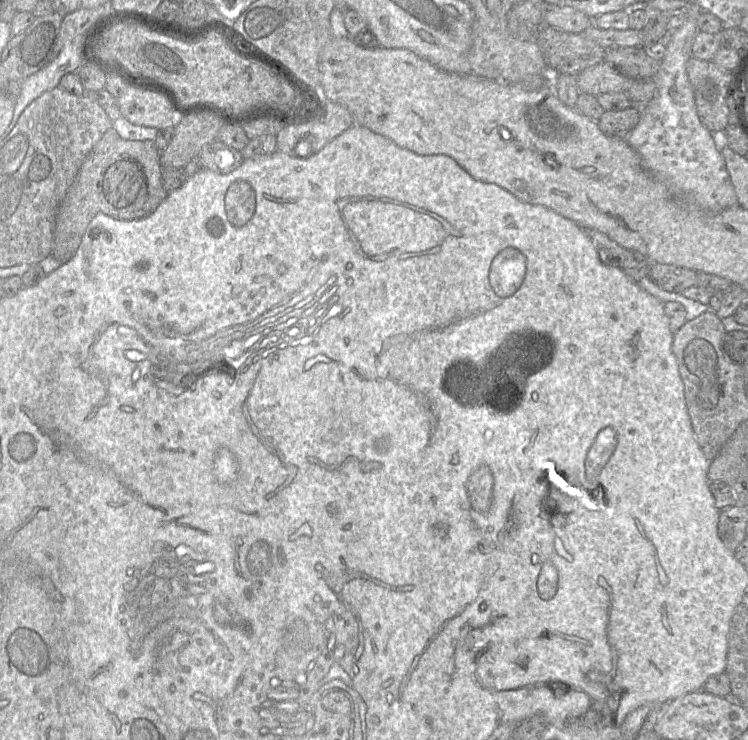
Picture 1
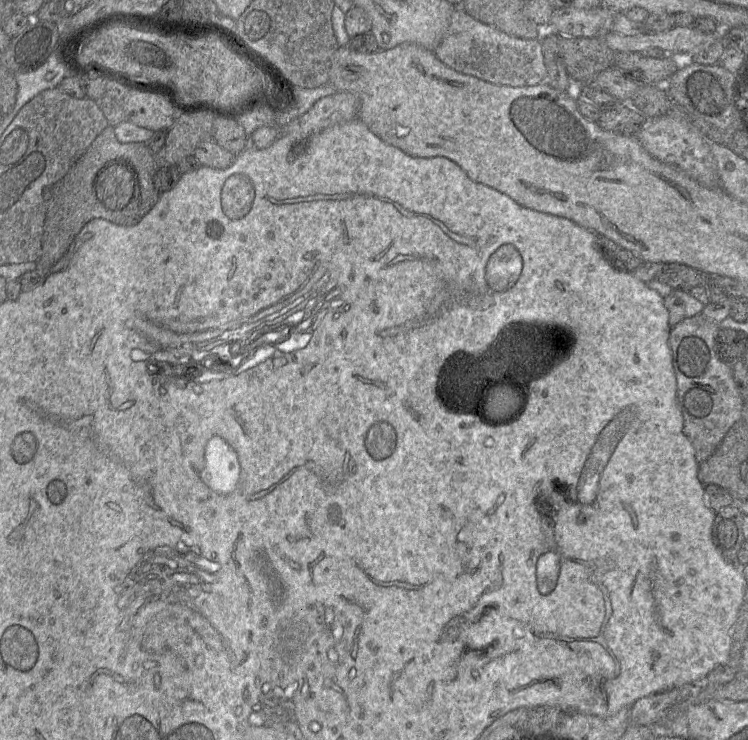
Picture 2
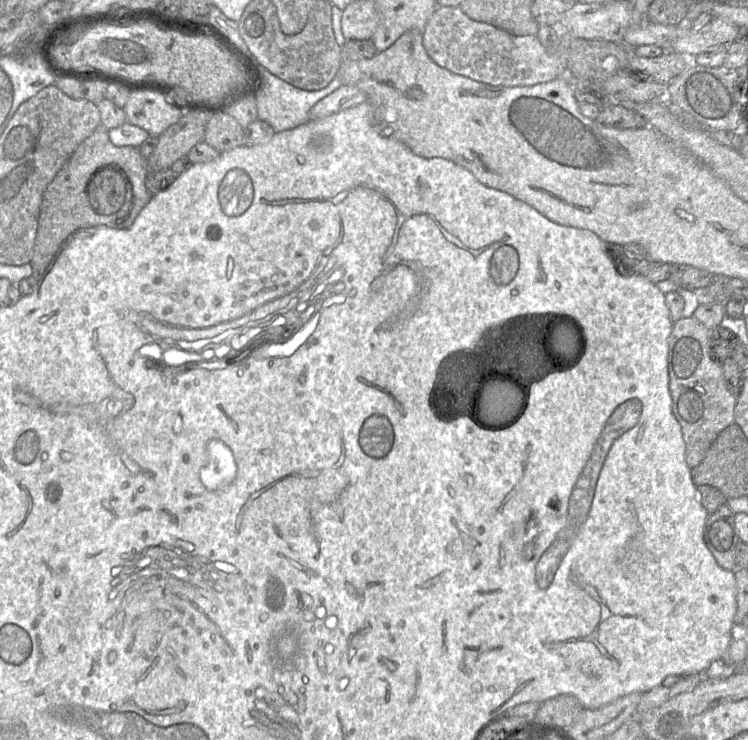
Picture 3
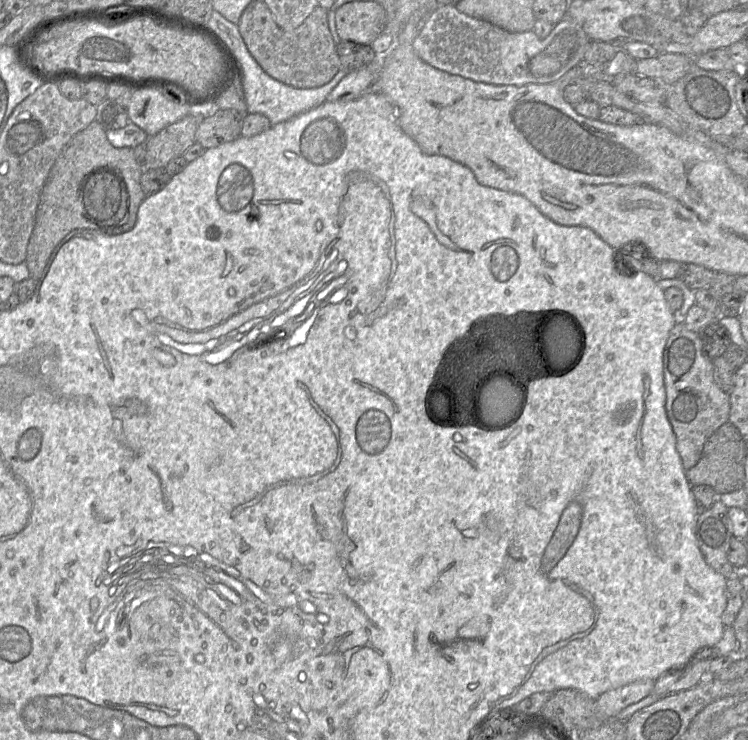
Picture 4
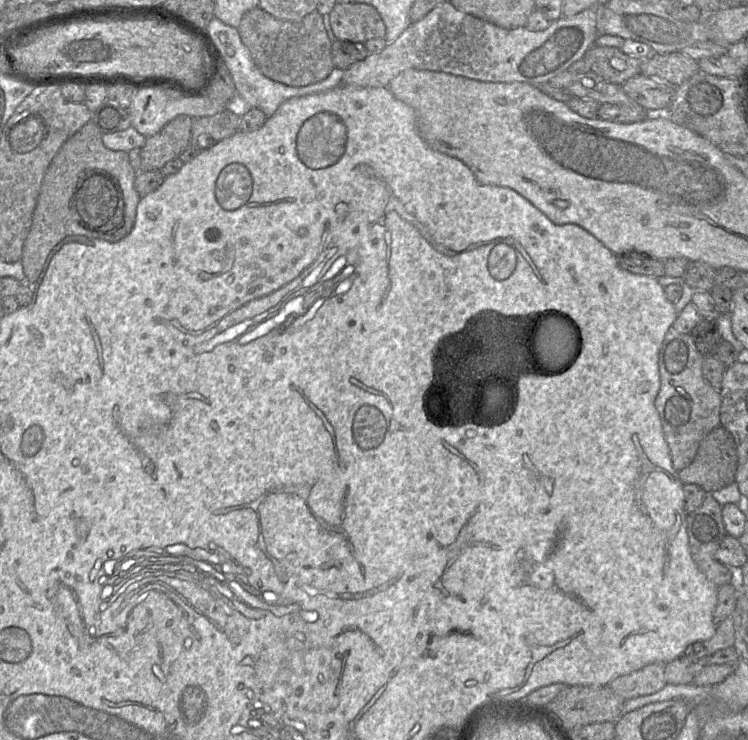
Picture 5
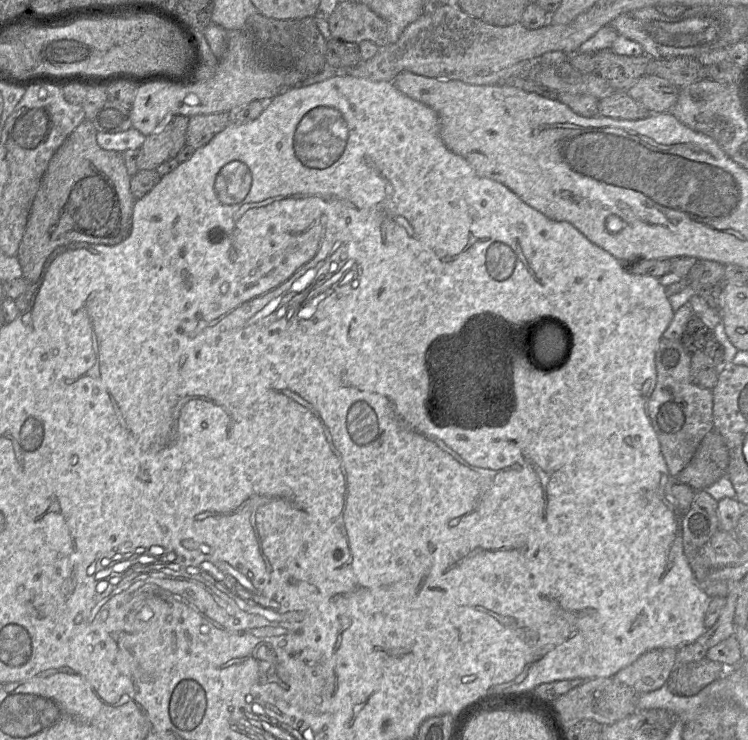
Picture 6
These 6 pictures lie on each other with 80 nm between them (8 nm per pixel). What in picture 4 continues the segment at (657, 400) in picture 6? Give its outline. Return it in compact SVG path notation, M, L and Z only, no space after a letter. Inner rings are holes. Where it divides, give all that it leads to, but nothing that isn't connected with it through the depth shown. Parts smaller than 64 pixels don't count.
M678 320L669 333L663 352L663 374L665 409L683 467L688 470L698 463L708 438L729 422L730 398L714 380L713 363L703 352L699 334L688 330L682 320Z

